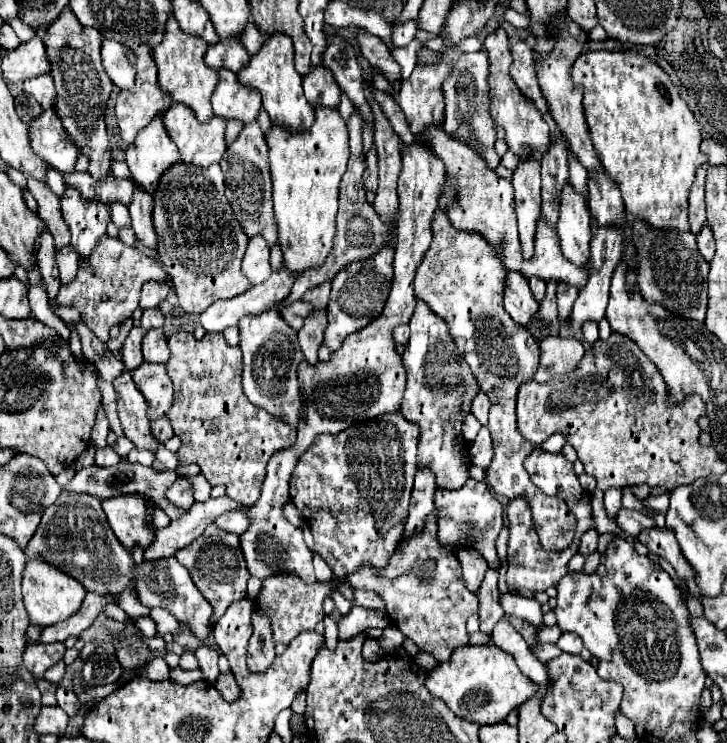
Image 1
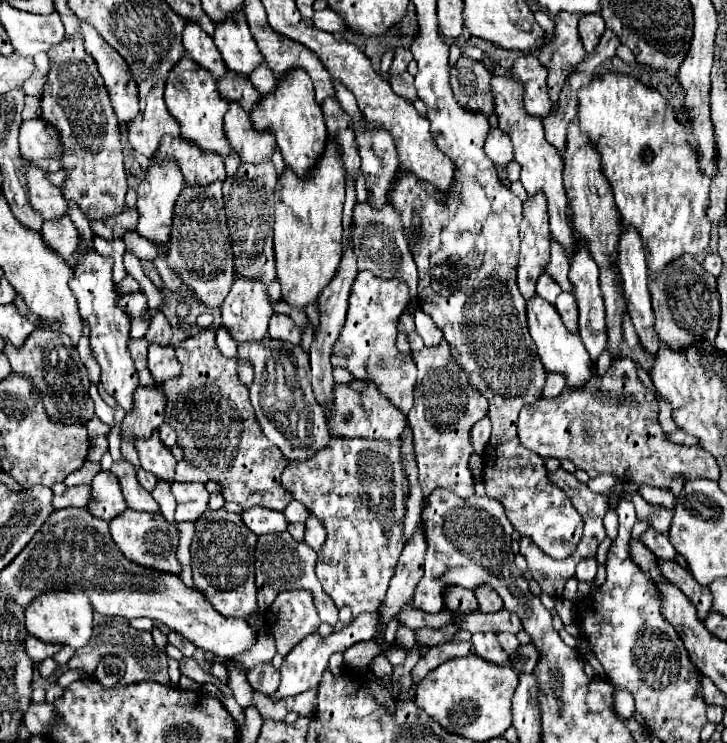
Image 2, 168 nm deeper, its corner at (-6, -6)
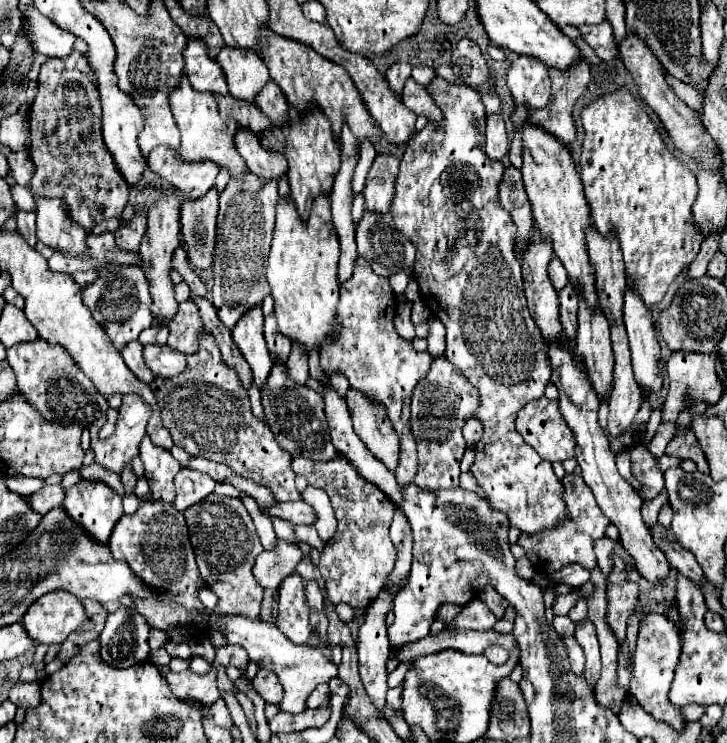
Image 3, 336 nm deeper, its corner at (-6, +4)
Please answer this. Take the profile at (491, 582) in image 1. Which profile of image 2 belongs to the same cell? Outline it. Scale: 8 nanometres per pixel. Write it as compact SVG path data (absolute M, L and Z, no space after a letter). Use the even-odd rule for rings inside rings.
M482 633L482 635L472 635L472 645L474 645L474 653L478 657L482 657L484 661L492 663L492 665L506 665L508 655L506 651L500 647L496 633Z

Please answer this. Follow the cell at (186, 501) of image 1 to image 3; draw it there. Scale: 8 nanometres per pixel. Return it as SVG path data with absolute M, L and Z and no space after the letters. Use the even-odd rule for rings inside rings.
M180 469L178 475L174 477L174 485L176 485L174 507L178 511L184 511L184 509L192 507L196 501L202 501L204 497L208 497L214 491L216 481L212 481L212 477L200 473L200 471Z

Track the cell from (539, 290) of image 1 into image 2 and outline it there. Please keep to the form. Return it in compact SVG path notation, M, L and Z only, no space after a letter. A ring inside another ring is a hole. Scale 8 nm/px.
M548 273L540 275L538 285L536 285L536 291L538 291L538 295L540 295L542 299L546 299L548 303L554 303L554 301L556 301L556 297L562 293L560 285L558 285L558 283L548 275Z

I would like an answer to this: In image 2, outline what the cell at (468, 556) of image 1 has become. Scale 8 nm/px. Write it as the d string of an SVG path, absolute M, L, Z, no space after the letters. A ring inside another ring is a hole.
M480 587L480 591L474 591L474 593L478 599L478 609L482 613L496 613L502 609L500 595L496 595L496 591L492 591L490 587Z

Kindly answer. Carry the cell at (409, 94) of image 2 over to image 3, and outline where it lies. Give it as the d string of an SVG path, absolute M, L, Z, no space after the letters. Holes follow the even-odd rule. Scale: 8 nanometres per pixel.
M408 77L404 91L402 91L402 101L404 105L408 105L408 109L412 109L416 115L426 115L432 121L440 121L442 113L440 109L434 105L430 93L426 91L424 85L418 85L412 77Z

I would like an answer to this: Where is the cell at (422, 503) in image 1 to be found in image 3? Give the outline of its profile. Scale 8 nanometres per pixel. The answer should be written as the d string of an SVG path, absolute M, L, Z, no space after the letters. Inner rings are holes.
M380 593L380 597L376 597L376 601L372 601L372 605L368 605L366 609L366 615L364 615L364 621L360 625L360 631L358 631L358 641L356 641L356 647L358 647L358 655L360 655L360 677L362 677L362 683L366 687L366 693L370 695L372 703L382 711L384 705L386 705L386 691L388 691L388 685L386 685L386 659L388 659L388 651L390 651L390 641L388 641L388 633L386 633L386 615L388 611L392 611L392 601L396 599L396 593Z

